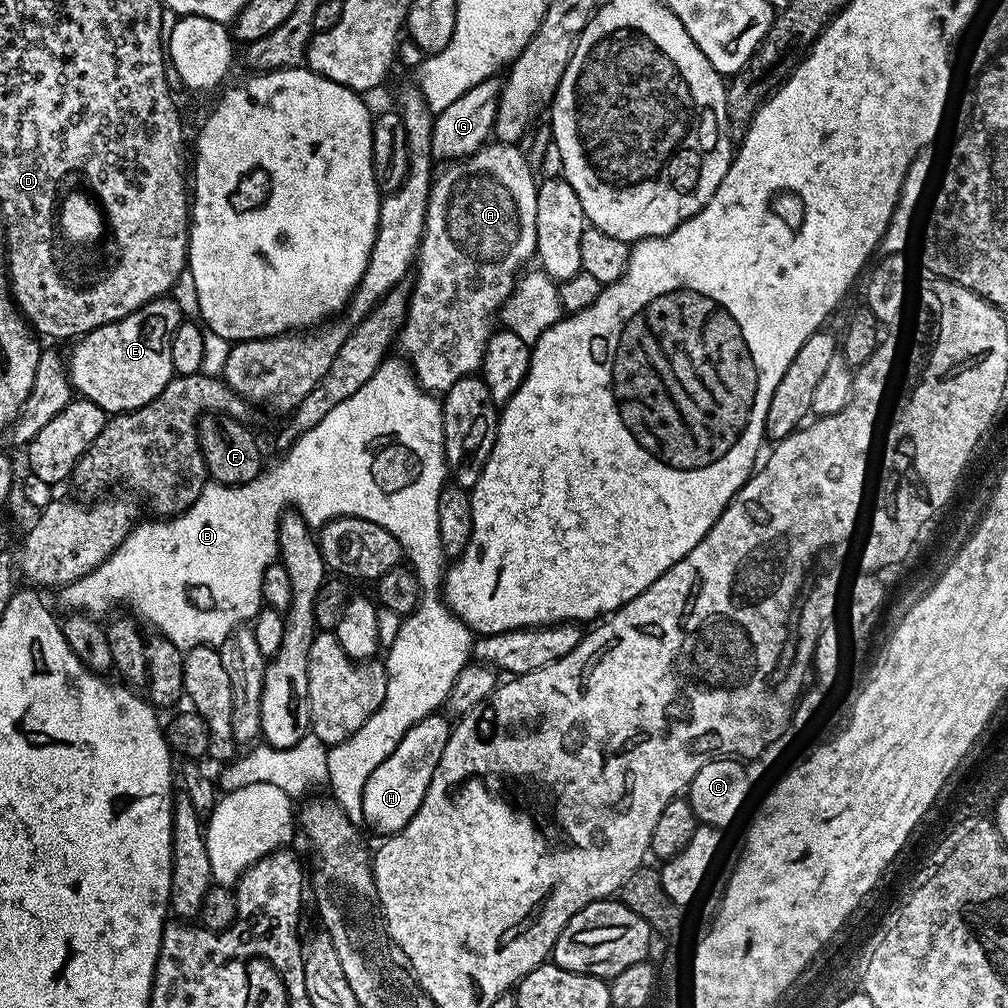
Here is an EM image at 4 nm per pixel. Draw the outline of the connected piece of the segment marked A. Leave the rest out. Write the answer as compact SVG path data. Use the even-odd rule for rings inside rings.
M489 142L484 145L483 148L478 149L477 152L474 153L473 156L467 156L465 160L454 160L443 165L444 168L435 173L432 178L431 188L429 190L428 196L428 209L425 212L425 224L424 224L424 232L422 234L422 238L419 244L418 251L418 263L415 265L414 274L416 272L416 290L414 286L415 294L409 295L408 297L408 315L404 319L403 328L400 329L398 335L398 347L400 346L401 350L405 352L408 357L406 357L407 363L410 365L413 373L414 379L417 384L420 385L421 388L424 389L425 392L430 392L433 394L443 394L450 390L450 386L454 386L454 382L458 382L462 379L463 376L471 376L473 373L477 371L484 363L484 351L486 350L486 342L488 341L488 337L492 335L494 331L494 325L492 325L492 320L494 324L494 317L499 313L500 308L506 302L506 298L511 294L513 288L516 287L516 282L518 277L521 275L522 269L529 263L527 262L532 257L535 257L536 254L536 190L538 187L537 177L532 177L532 173L534 173L534 168L528 163L528 157L525 155L523 151L520 150L516 144L502 144L499 142Z

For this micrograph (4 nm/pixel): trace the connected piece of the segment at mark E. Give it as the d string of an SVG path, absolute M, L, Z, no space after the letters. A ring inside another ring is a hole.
M161 298L143 304L137 312L132 312L121 320L115 320L112 324L104 324L73 343L76 345L73 346L72 353L66 356L66 371L73 389L83 399L94 402L106 414L119 414L146 406L154 398L158 398L158 394L162 394L162 390L171 382L174 375L170 342L182 323L180 304L172 299Z

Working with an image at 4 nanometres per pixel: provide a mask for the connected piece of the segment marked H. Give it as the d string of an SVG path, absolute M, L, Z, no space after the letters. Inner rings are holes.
M433 714L422 718L394 746L394 754L370 774L370 782L366 782L366 790L362 794L362 814L364 824L374 831L381 832L387 838L401 832L418 814L418 806L422 806L422 798L426 798L426 790L430 786L430 778L434 778L434 770L444 753L450 735L449 717L444 714Z

